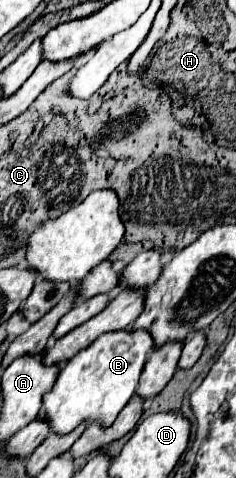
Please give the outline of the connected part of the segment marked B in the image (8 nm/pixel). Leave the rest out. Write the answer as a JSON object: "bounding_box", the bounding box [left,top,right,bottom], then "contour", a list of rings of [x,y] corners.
{"bounding_box":[38,329,154,435],"contour":[[[124,329],[98,337],[90,347],[80,351],[60,369],[54,387],[42,399],[38,417],[46,421],[50,431],[56,435],[68,435],[84,421],[110,427],[136,393],[142,367],[152,351],[154,343],[150,343],[150,335],[146,335],[146,331]]]}

